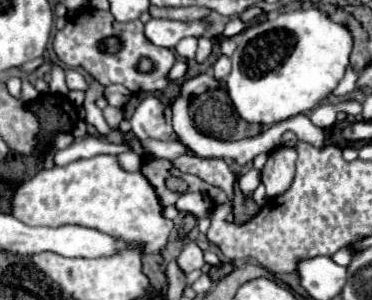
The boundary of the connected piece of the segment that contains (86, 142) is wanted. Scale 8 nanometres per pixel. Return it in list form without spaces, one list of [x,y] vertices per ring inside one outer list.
[[[89,136],[89,138],[73,142],[65,150],[59,150],[55,154],[55,164],[65,166],[65,164],[79,160],[79,158],[91,158],[91,156],[99,156],[99,154],[119,154],[125,150],[127,150],[127,144],[111,144],[107,140],[99,140],[99,138]]]

